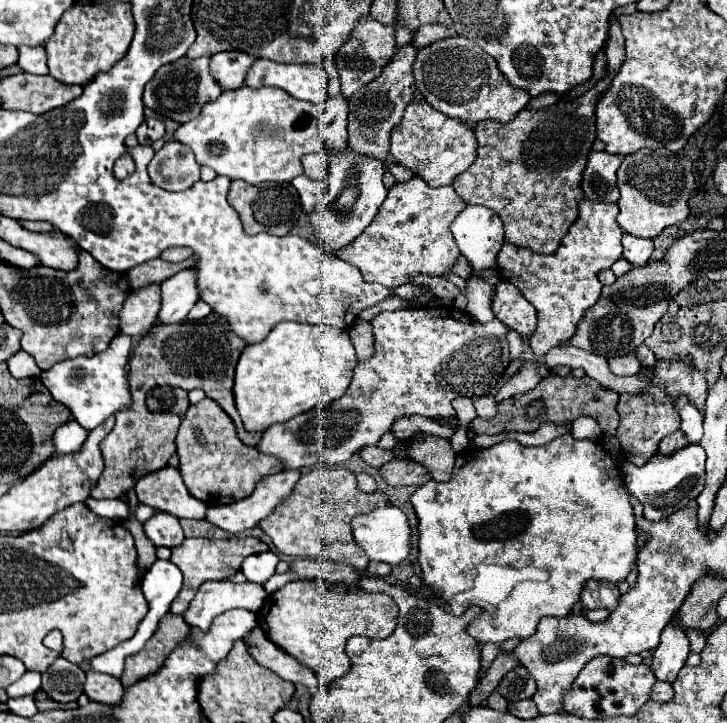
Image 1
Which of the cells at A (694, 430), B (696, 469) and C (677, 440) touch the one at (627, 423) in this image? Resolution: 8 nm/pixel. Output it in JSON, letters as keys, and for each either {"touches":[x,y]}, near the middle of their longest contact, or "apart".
{"A":{"touches":[677,413]},"B":{"touches":[642,464]},"C":{"touches":[665,436]}}

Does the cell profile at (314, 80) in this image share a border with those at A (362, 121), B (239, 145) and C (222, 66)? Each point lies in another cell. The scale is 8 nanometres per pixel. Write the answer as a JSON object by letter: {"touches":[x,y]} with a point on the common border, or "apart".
{"A":"apart","B":{"touches":[283,90]},"C":{"touches":[248,70]}}

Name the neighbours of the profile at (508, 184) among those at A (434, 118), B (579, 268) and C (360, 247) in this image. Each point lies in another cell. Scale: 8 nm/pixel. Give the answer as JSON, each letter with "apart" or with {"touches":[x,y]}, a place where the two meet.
{"A":{"touches":[474,158]},"B":{"touches":[559,241]},"C":{"touches":[458,194]}}

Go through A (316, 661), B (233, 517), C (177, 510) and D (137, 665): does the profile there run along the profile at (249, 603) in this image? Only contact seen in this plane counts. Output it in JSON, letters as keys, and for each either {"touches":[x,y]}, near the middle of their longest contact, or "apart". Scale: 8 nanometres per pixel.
{"A":{"touches":[263,603]},"B":"apart","C":"apart","D":{"touches":[185,621]}}

